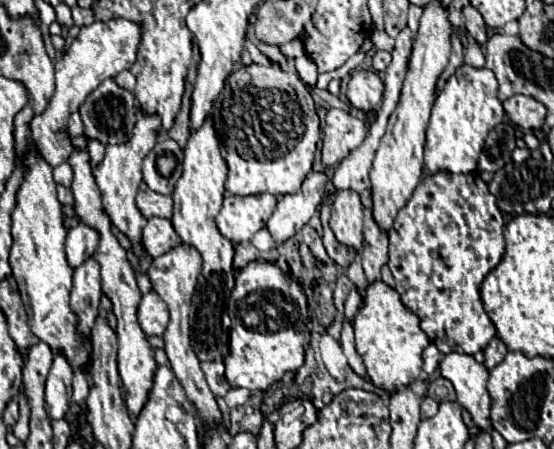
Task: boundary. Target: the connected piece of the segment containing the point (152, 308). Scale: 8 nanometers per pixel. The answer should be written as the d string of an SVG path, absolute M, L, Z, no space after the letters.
M154 291L142 297L140 307L138 307L138 323L146 335L160 337L166 331L166 325L168 325L166 303L162 303L162 299L158 299Z

